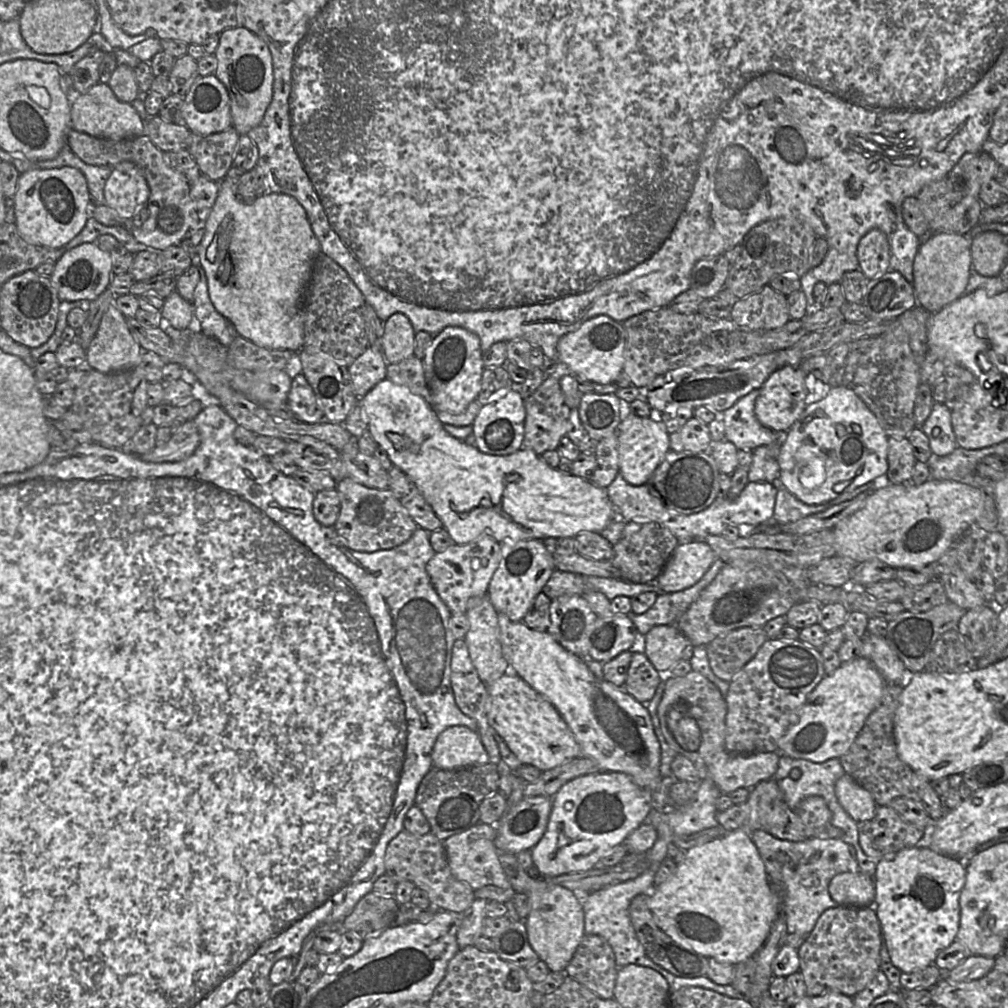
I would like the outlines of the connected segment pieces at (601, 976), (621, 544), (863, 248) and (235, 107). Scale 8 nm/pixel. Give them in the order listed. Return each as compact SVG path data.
M585 935L566 967L565 975L599 997L612 999L618 969L615 954L607 940L598 935Z
M628 522L621 533L621 539L613 545L613 557L610 562L619 570L619 580L635 584L650 583L661 574L678 545L673 533L658 523Z
M879 229L870 230L859 241L857 257L860 270L869 280L890 271L891 247L886 234Z
M243 26L222 31L219 45L214 53L217 66L213 74L223 83L231 101L232 127L239 135L258 126L272 98L272 56L267 44Z

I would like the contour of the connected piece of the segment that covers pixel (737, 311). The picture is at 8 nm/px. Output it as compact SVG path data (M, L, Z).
M769 285L737 300L729 318L739 327L752 331L778 329L791 319L787 297Z

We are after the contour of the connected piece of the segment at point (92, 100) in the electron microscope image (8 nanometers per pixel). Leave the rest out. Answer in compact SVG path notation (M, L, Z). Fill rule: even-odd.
M98 82L85 93L76 95L71 105L71 128L94 137L118 141L145 134L145 125L130 103L117 99L107 83Z

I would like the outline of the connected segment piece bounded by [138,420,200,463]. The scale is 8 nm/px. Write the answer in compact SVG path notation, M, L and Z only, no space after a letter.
M188 420L165 445L156 446L150 452L138 456L151 463L178 462L190 457L199 443L197 426L194 420Z

